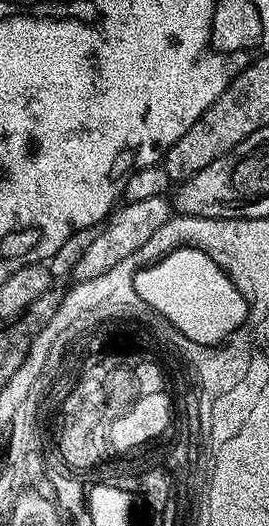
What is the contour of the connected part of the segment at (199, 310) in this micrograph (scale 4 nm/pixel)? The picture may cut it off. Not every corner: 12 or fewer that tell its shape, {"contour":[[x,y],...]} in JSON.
{"contour":[[202,249],[131,278],[138,297],[197,347],[216,347],[249,305]]}

